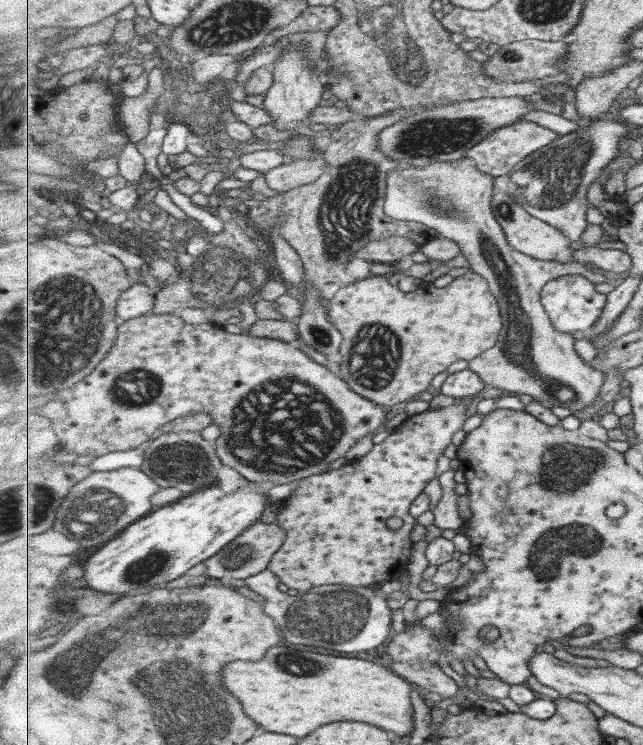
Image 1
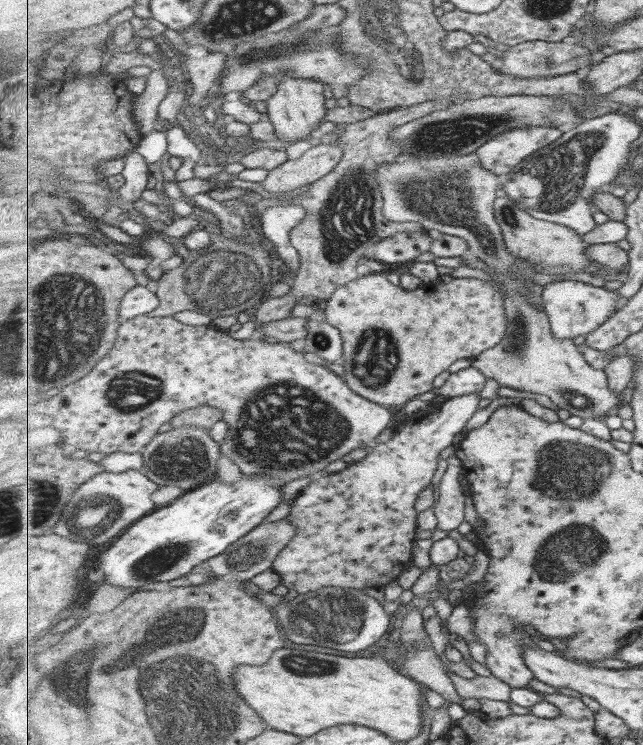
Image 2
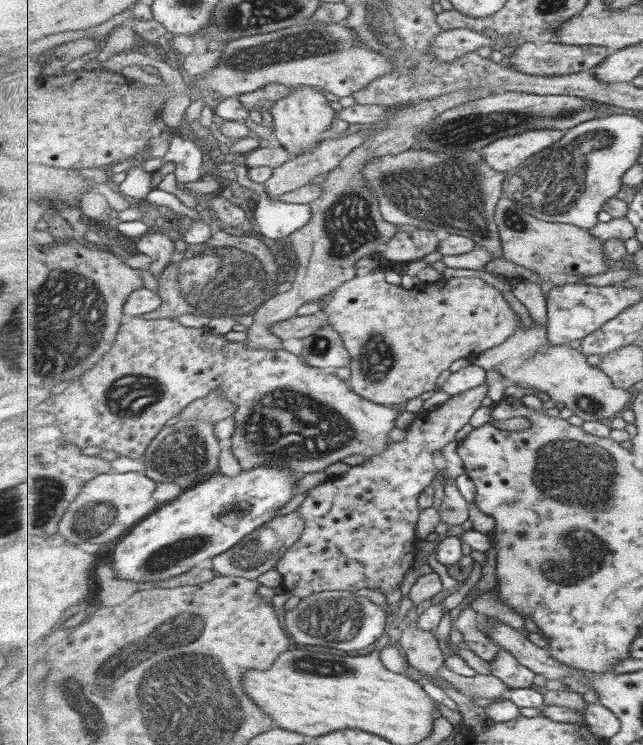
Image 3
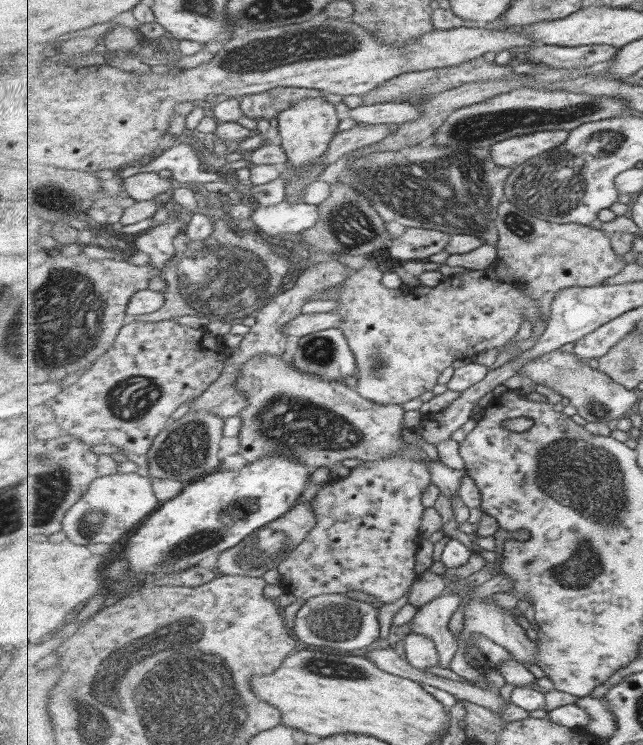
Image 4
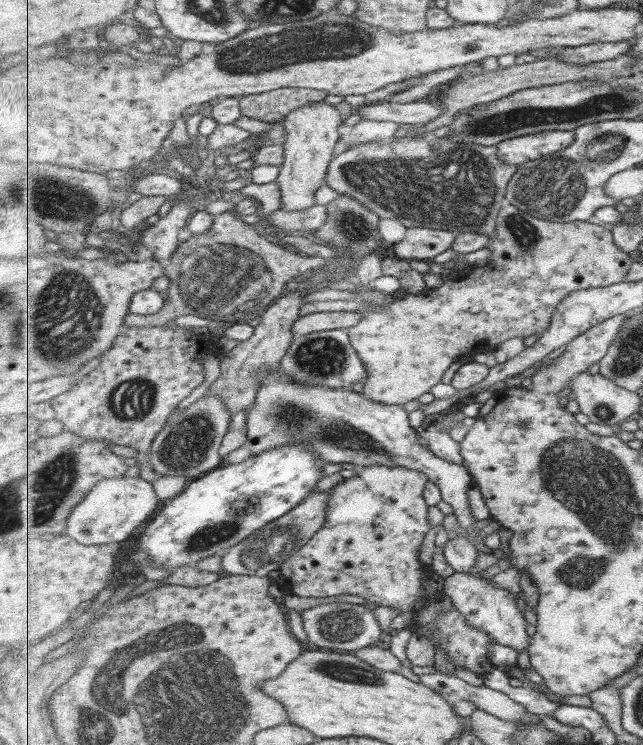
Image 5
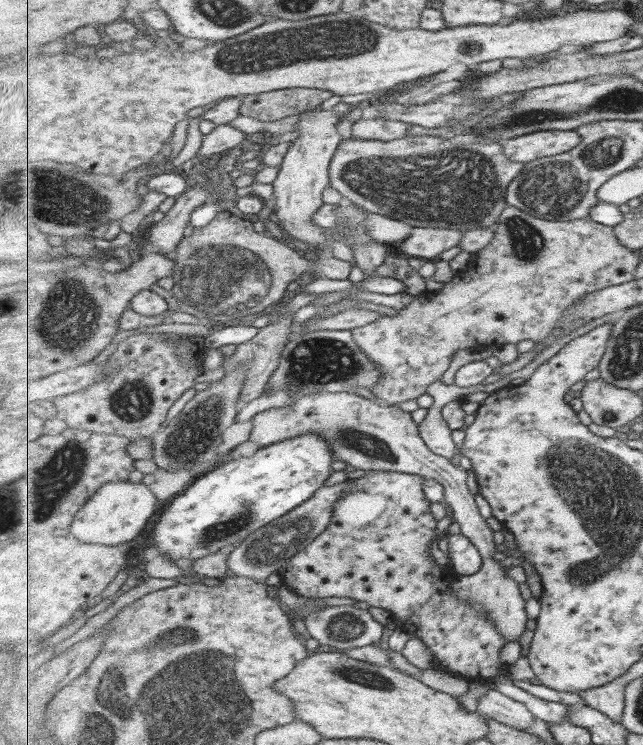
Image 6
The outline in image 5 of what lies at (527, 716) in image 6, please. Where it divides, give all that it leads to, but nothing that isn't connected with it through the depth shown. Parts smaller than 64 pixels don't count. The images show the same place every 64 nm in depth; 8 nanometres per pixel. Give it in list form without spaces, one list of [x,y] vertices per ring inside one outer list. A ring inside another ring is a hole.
[[[429,673],[417,677],[415,675],[415,678],[445,696],[472,702],[477,708],[486,710],[500,719],[515,724],[527,722],[527,711],[529,710],[504,692],[493,690],[485,685],[473,686],[455,674],[451,676],[443,675],[443,673]]]

